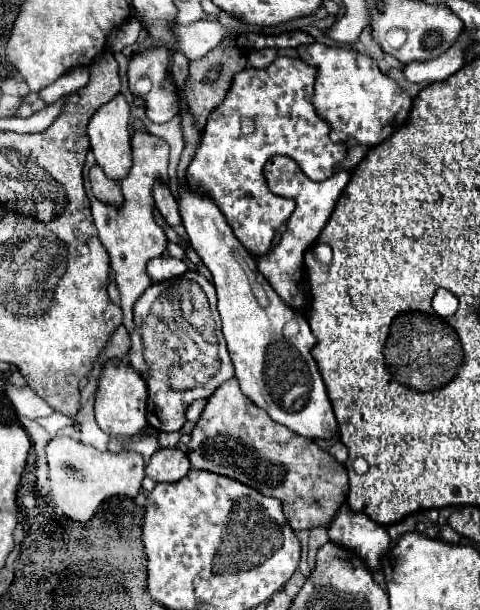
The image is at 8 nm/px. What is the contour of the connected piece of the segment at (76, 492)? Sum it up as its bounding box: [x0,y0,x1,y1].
[47,436,145,524]

